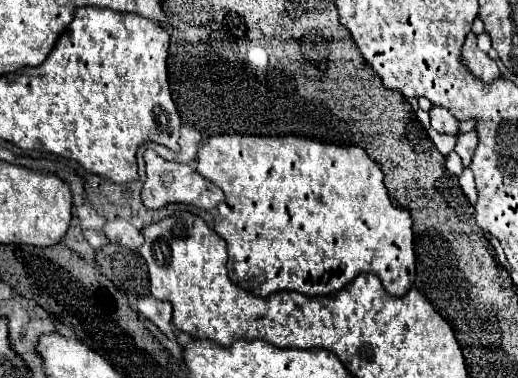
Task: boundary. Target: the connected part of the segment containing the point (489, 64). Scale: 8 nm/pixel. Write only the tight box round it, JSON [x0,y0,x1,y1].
[462,32,500,82]

